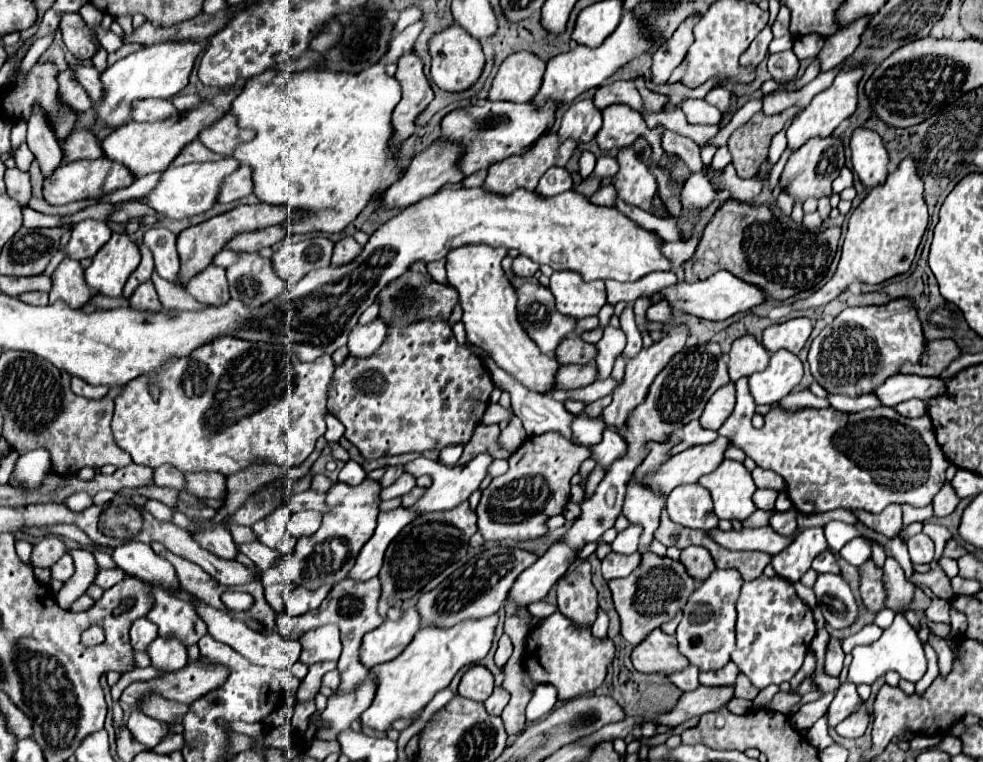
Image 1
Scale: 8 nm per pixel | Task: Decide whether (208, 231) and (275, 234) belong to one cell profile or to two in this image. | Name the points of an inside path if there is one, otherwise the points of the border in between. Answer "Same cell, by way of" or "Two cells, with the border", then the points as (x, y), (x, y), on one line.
Two cells, with the border (223, 250), (227, 240), (240, 233), (257, 231), (258, 229), (283, 224)

